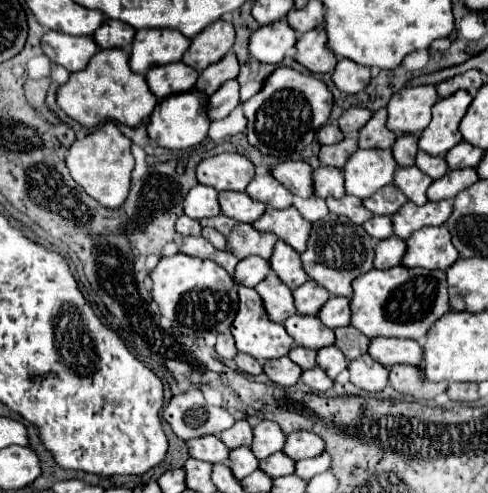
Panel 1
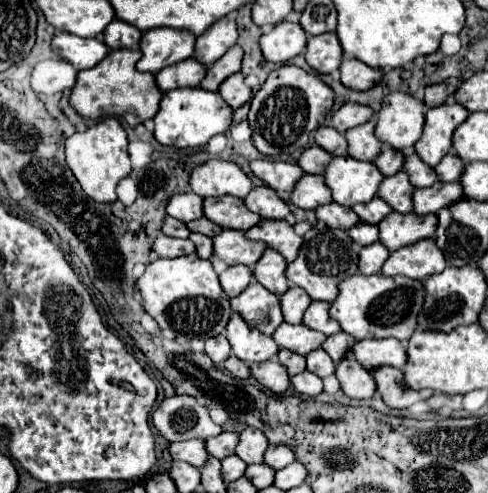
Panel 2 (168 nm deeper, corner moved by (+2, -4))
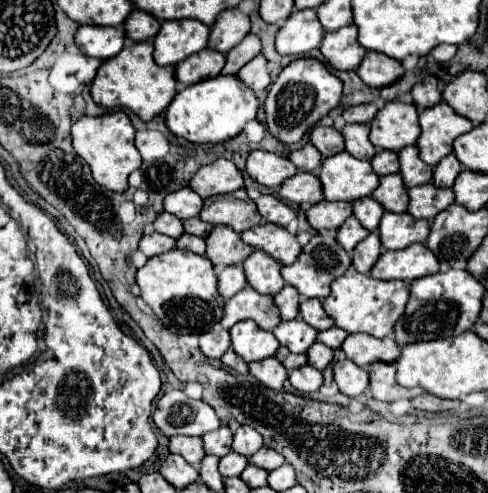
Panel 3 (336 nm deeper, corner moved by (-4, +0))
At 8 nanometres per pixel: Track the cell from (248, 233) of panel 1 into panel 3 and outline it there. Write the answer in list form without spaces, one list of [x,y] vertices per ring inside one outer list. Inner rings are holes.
[[[215,225],[207,237],[207,257],[213,261],[213,267],[217,269],[216,274],[229,265],[241,263],[253,251],[255,247],[243,243],[239,233],[225,225]]]

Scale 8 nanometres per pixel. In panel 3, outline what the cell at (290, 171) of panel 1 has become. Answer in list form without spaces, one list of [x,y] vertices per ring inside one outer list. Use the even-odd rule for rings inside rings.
[[[257,149],[247,157],[247,173],[265,187],[279,187],[283,181],[287,181],[287,177],[293,177],[297,169],[287,157]]]

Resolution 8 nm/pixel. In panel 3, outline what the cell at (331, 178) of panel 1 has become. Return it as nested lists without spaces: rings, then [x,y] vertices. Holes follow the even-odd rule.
[[[297,171],[293,177],[289,177],[281,185],[279,195],[299,205],[313,205],[325,199],[323,185],[319,185],[319,177],[315,173],[305,173],[305,171]]]

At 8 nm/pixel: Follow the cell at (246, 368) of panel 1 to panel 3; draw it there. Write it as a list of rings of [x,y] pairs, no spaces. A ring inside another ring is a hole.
[[[229,349],[229,351],[225,351],[225,355],[221,357],[221,361],[225,363],[225,365],[229,365],[231,369],[235,369],[237,373],[249,373],[249,367],[247,367],[247,363],[233,351],[233,349]]]

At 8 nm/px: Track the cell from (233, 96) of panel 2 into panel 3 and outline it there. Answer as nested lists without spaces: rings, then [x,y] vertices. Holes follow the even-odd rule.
[[[257,55],[255,59],[251,59],[247,65],[243,65],[243,69],[239,69],[237,73],[239,81],[243,81],[249,89],[263,91],[269,85],[269,71],[267,71],[267,61],[263,55]]]

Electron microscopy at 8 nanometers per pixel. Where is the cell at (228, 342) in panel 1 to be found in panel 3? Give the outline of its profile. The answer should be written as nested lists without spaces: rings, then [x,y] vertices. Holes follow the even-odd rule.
[[[221,327],[209,333],[203,333],[199,341],[201,341],[201,351],[211,359],[219,359],[231,347],[231,335],[227,329],[221,329]]]

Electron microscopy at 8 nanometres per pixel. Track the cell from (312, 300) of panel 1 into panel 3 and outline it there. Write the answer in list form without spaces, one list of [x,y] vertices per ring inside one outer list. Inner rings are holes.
[[[285,285],[275,295],[275,305],[279,307],[283,321],[291,321],[299,315],[299,295],[295,293],[295,289],[291,289],[291,285]]]

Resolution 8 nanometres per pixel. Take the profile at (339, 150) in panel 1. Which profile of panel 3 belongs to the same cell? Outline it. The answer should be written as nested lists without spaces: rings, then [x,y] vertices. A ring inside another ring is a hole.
[[[307,143],[301,149],[293,151],[289,155],[289,159],[295,163],[295,167],[299,171],[309,171],[309,173],[317,173],[319,171],[319,165],[323,163],[323,155],[311,143]]]

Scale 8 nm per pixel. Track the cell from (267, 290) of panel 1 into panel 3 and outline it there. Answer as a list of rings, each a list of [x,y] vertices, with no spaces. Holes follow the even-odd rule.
[[[245,287],[235,297],[225,301],[221,325],[225,329],[231,329],[237,321],[245,321],[245,319],[253,319],[261,329],[267,331],[273,331],[281,323],[279,309],[275,309],[271,295],[255,293],[255,289],[251,287]]]

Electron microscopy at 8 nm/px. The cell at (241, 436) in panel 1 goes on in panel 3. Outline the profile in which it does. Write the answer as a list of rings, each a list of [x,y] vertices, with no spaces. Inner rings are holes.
[[[219,427],[217,431],[211,431],[207,435],[203,435],[203,443],[205,443],[205,453],[209,455],[217,455],[223,457],[227,453],[231,453],[231,431],[229,427]]]

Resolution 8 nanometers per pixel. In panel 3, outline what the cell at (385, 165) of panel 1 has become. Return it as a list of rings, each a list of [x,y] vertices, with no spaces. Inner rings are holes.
[[[347,151],[327,157],[319,169],[319,179],[327,201],[353,203],[359,197],[369,197],[379,185],[379,175],[371,169],[371,163],[359,161]]]

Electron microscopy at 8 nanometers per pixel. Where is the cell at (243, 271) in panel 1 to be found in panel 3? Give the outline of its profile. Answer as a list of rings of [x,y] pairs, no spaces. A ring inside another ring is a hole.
[[[241,265],[225,267],[225,269],[219,273],[217,289],[219,289],[219,293],[221,293],[223,299],[233,297],[233,295],[239,293],[245,285],[247,285],[247,279],[245,279],[245,273],[243,273],[243,267],[241,267]]]

